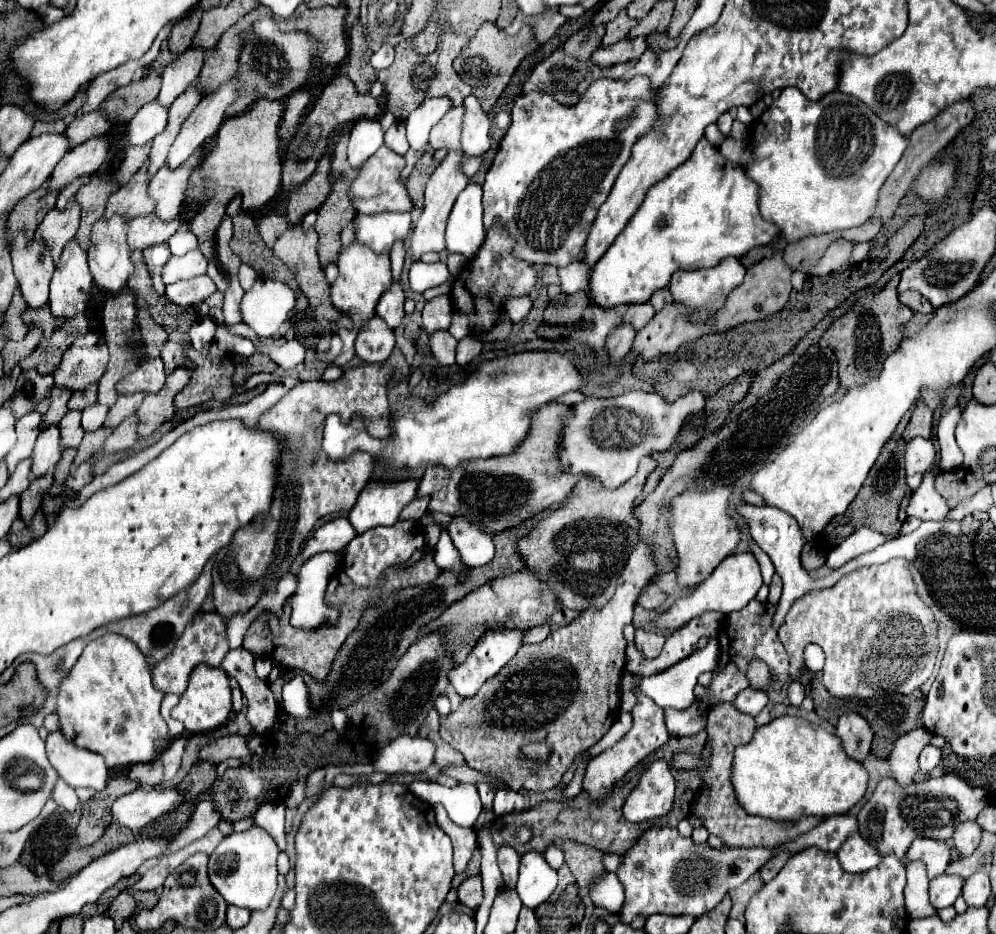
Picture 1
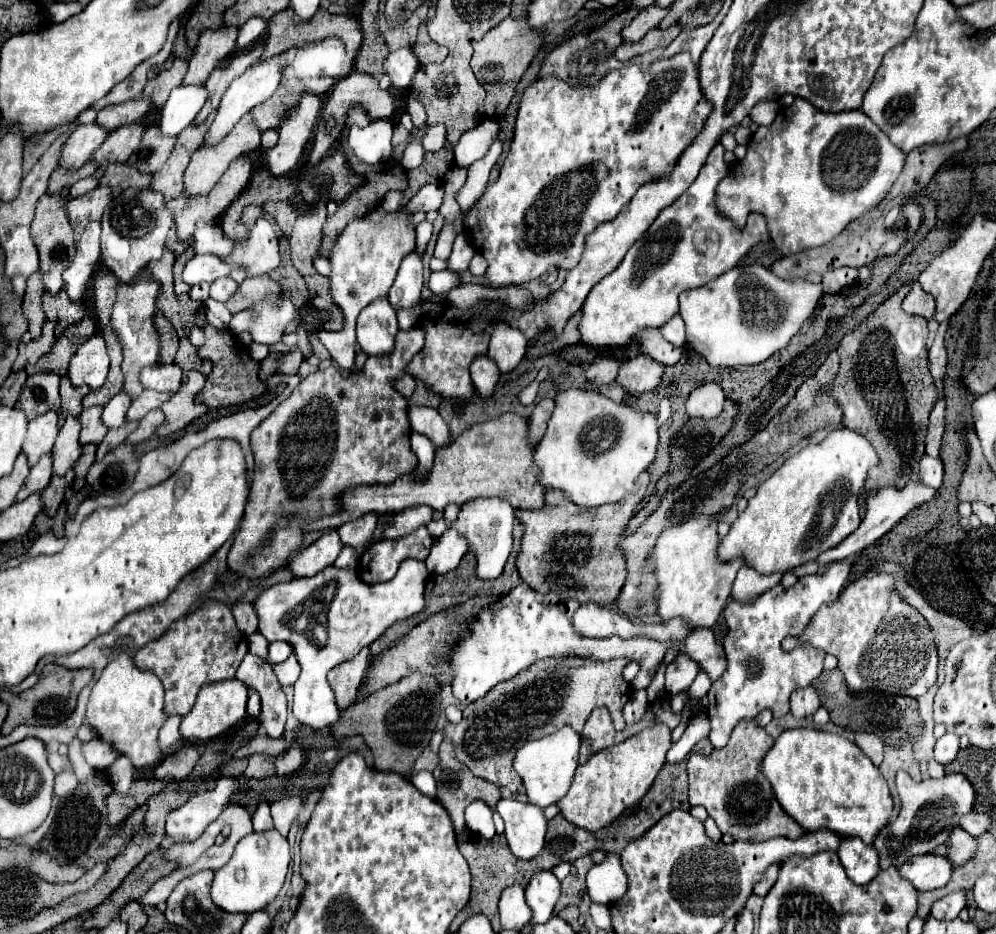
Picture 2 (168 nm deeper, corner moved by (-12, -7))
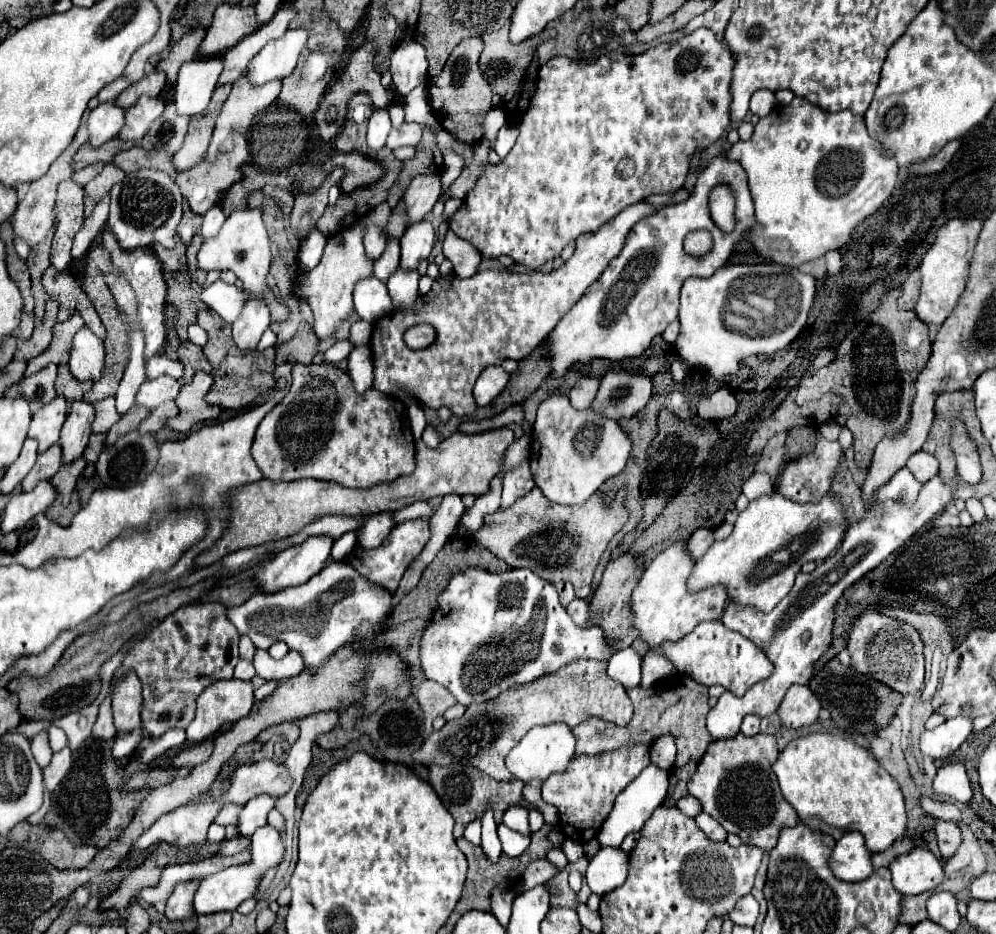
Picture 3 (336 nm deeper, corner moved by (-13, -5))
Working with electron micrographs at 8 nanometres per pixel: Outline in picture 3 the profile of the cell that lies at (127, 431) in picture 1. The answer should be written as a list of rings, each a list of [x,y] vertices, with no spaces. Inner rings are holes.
[[[165,402],[161,406],[157,406],[141,424],[139,424],[139,432],[141,434],[149,434],[149,432],[157,432],[159,428],[163,428],[167,424],[169,418],[177,416],[177,404],[175,402]]]

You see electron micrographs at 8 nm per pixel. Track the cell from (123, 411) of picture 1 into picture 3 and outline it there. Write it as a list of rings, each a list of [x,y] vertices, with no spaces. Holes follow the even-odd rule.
[[[159,376],[155,380],[145,380],[137,392],[137,404],[147,406],[147,408],[157,408],[163,402],[175,400],[179,394],[181,384],[175,378],[169,376]]]

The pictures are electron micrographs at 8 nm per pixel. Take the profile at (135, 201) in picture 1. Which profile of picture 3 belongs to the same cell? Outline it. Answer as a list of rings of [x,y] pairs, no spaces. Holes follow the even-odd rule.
[[[231,84],[217,86],[207,110],[191,118],[185,142],[183,142],[181,150],[173,156],[173,164],[175,164],[177,172],[183,172],[183,170],[191,168],[193,164],[197,164],[205,156],[211,134],[213,134],[213,128],[215,128],[215,120],[221,112],[221,106],[227,100],[229,92],[231,92]]]

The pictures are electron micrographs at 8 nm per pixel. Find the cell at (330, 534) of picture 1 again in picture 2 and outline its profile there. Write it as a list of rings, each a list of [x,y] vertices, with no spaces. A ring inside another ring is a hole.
[[[330,532],[330,534],[324,534],[322,538],[318,538],[312,546],[304,548],[302,552],[298,552],[288,568],[296,574],[296,576],[314,576],[316,572],[320,572],[320,568],[326,568],[326,566],[332,566],[336,556],[342,552],[344,544],[338,536],[338,532]]]

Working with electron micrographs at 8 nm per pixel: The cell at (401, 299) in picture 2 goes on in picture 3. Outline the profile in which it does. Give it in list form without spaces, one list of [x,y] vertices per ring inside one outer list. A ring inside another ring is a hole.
[[[429,220],[415,222],[405,230],[405,236],[401,238],[401,268],[415,270],[421,260],[425,260],[431,254],[435,242],[435,230]]]

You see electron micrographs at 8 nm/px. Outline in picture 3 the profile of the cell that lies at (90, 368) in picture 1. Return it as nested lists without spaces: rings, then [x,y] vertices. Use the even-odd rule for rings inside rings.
[[[83,326],[73,338],[71,358],[69,358],[71,374],[81,382],[83,380],[95,382],[101,376],[103,358],[105,358],[103,342],[91,332],[91,328]]]

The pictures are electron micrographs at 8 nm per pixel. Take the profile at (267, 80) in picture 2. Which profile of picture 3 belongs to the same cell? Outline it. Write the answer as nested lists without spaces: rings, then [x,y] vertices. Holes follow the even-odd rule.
[[[287,30],[281,38],[269,42],[251,62],[249,78],[253,84],[265,84],[277,78],[287,78],[297,66],[299,54],[307,44],[307,30]]]

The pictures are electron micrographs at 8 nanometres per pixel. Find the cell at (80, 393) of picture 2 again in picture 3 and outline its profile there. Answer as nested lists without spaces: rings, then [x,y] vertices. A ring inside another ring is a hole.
[[[67,364],[59,366],[59,374],[55,380],[55,390],[59,396],[67,398],[67,402],[75,402],[75,400],[83,400],[83,394],[93,386],[93,382],[79,382],[77,378],[73,378],[73,374],[69,372]]]

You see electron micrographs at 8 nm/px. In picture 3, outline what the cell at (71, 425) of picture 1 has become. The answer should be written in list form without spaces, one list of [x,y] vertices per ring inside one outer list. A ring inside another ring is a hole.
[[[103,398],[95,402],[95,410],[97,410],[97,416],[91,426],[93,432],[107,432],[121,418],[115,408],[115,398]]]

